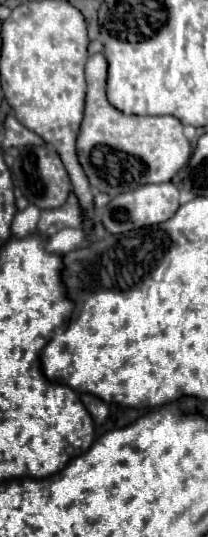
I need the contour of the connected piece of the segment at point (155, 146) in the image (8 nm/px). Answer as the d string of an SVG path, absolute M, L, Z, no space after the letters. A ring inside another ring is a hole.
M104 54L90 56L86 64L86 82L88 82L86 110L84 110L84 120L76 142L78 160L90 180L90 186L98 192L106 192L108 196L118 196L122 192L130 192L144 184L170 182L172 176L190 158L190 142L184 136L182 122L174 116L126 116L120 110L112 108L112 104L106 98L106 70L108 70L108 62Z

